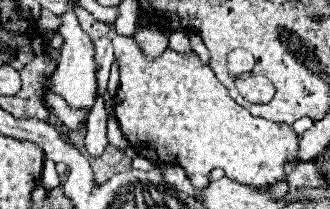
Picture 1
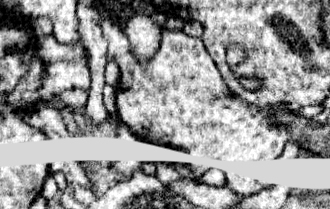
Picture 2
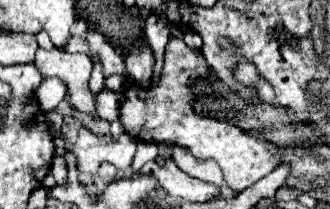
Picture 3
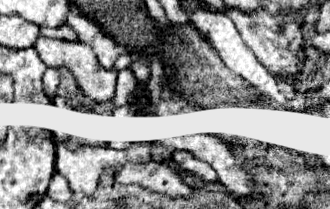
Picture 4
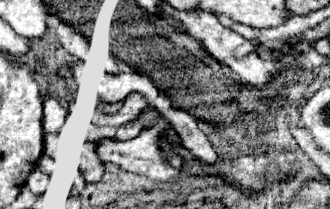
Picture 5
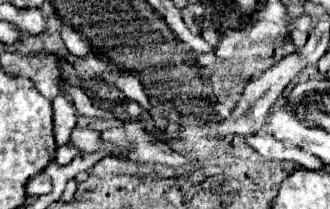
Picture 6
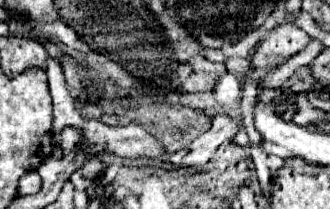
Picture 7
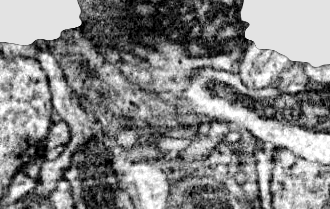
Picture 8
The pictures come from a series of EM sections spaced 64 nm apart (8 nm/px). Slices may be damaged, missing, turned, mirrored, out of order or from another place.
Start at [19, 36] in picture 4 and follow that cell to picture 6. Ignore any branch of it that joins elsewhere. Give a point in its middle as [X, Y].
[4, 30]

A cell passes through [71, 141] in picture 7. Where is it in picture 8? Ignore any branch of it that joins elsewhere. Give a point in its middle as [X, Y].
[59, 135]

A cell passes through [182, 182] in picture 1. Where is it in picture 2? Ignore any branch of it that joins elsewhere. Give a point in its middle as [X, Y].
[166, 173]

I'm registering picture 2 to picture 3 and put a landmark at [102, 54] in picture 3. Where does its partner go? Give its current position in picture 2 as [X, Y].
[101, 41]

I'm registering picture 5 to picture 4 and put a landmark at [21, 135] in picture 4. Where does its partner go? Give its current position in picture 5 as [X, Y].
[11, 120]

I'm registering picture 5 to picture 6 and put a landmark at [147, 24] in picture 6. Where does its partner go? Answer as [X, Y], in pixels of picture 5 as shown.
[153, 26]

